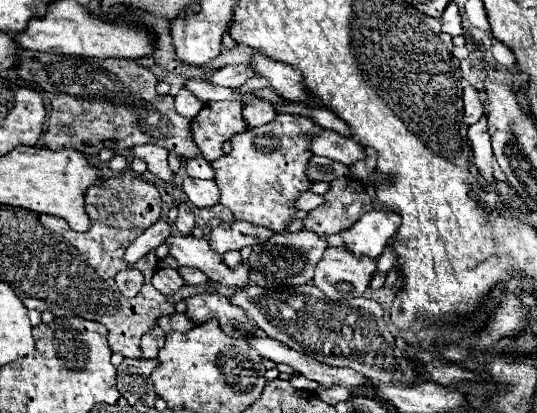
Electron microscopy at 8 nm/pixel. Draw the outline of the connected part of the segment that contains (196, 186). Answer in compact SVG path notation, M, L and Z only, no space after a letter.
M185 178L183 190L189 196L189 202L197 208L211 208L219 204L219 188L215 180L199 180L199 178Z

